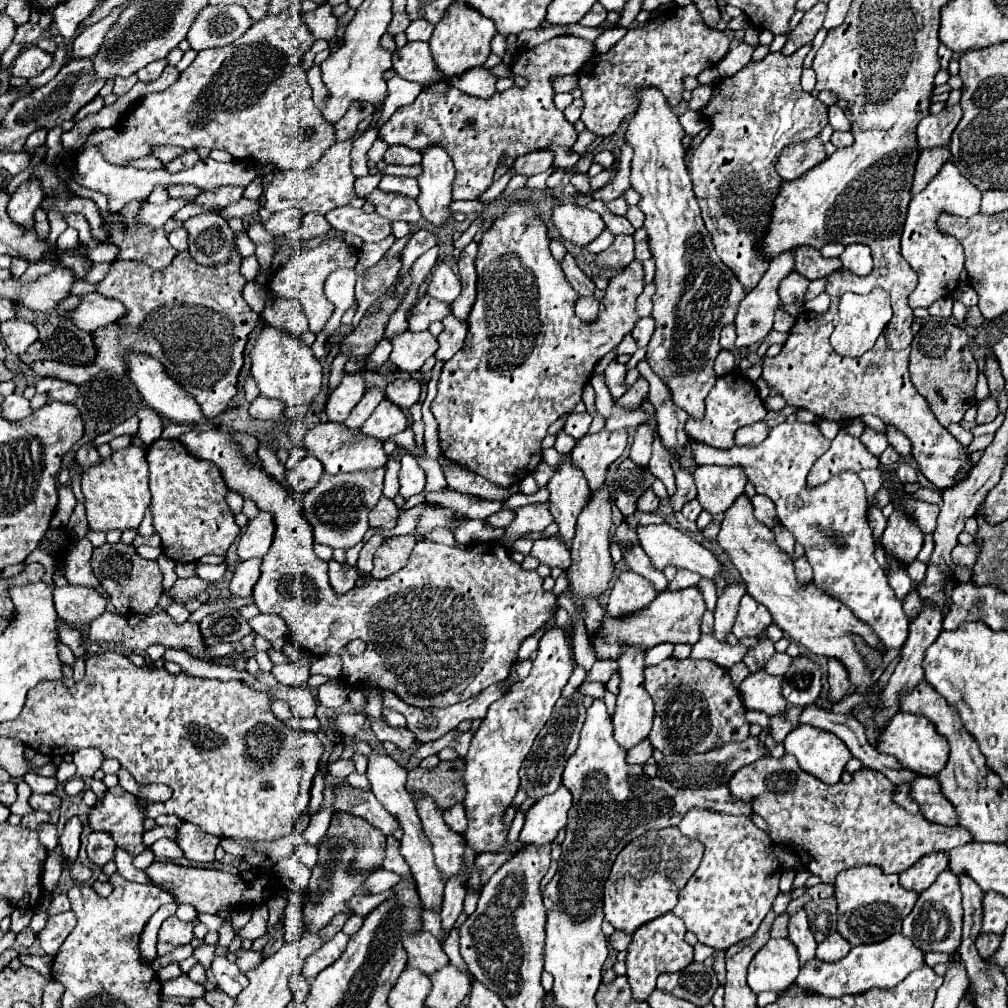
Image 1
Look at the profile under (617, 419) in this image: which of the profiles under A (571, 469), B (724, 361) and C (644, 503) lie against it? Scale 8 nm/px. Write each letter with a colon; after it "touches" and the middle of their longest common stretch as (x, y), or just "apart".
A: apart
B: apart
C: apart

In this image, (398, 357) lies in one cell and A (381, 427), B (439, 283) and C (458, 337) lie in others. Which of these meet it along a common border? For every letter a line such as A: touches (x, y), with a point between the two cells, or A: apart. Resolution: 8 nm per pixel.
A: apart
B: apart
C: touches (438, 346)

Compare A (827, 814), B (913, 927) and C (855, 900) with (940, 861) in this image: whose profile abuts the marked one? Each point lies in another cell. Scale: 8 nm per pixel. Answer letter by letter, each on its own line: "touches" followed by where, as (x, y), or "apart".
A: touches (920, 859)
B: touches (933, 882)
C: touches (904, 887)

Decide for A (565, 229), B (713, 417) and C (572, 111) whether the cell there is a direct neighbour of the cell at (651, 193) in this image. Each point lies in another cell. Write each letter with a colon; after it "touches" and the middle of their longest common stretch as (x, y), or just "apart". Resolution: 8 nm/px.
A: apart
B: touches (703, 401)
C: apart

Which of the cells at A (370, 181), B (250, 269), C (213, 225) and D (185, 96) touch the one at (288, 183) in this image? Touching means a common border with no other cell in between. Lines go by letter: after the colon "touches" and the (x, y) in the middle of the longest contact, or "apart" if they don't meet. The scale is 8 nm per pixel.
A: touches (354, 186)
B: apart
C: apart
D: touches (308, 167)

